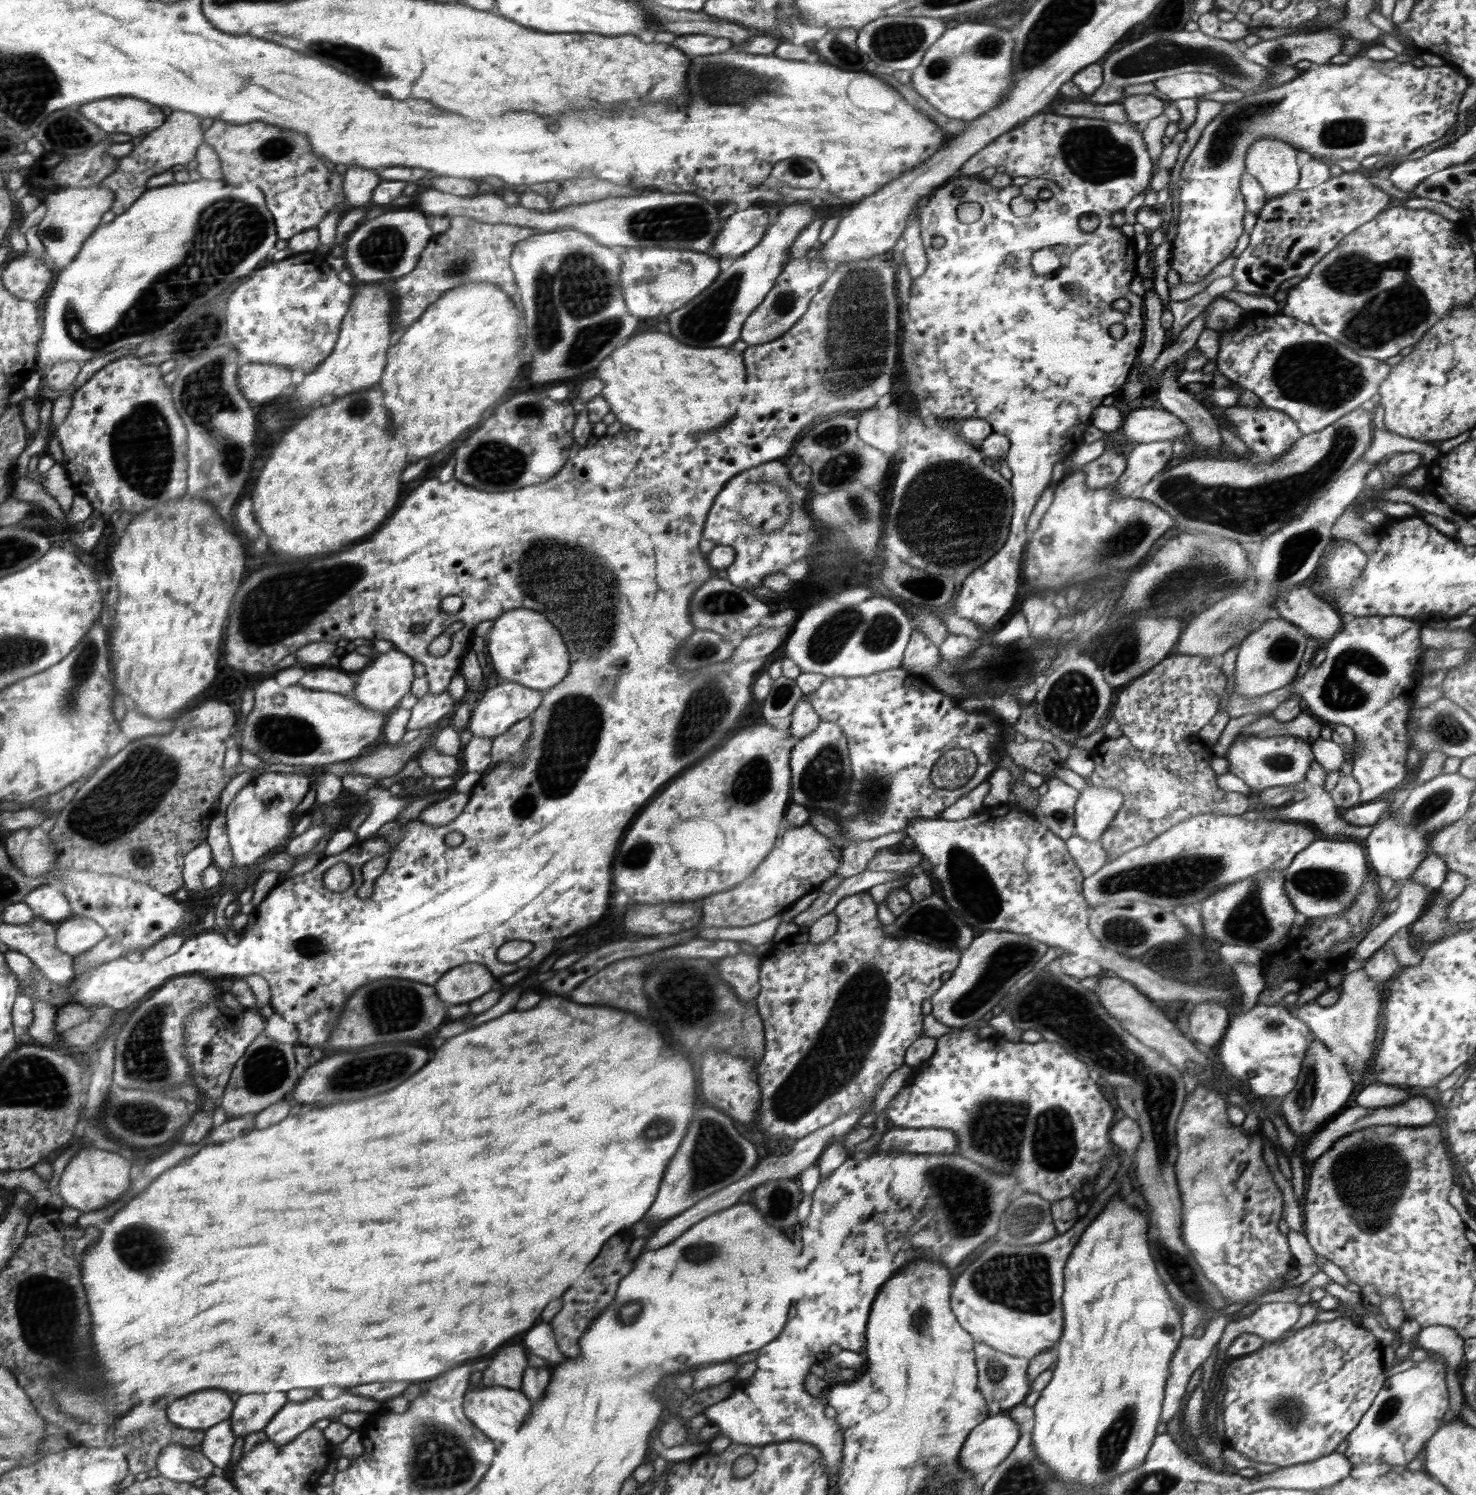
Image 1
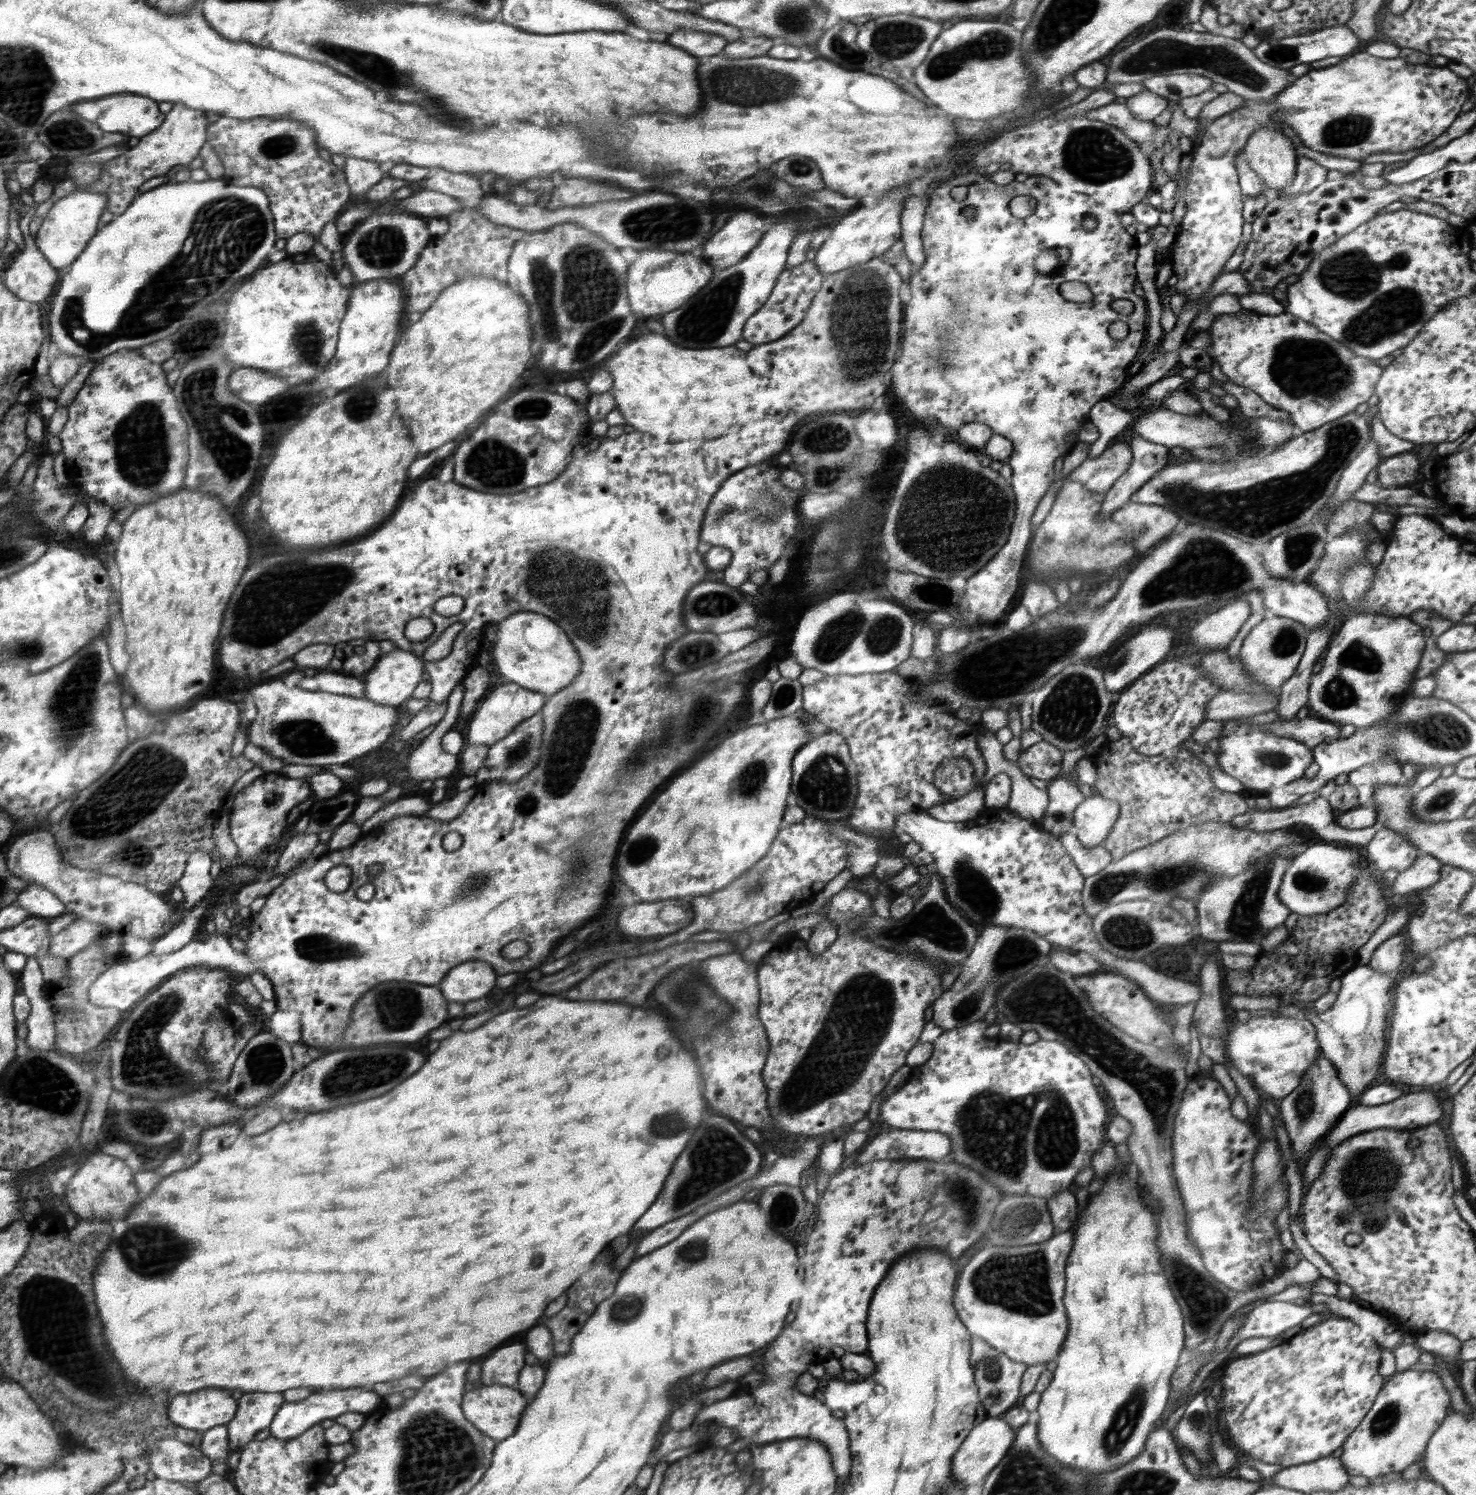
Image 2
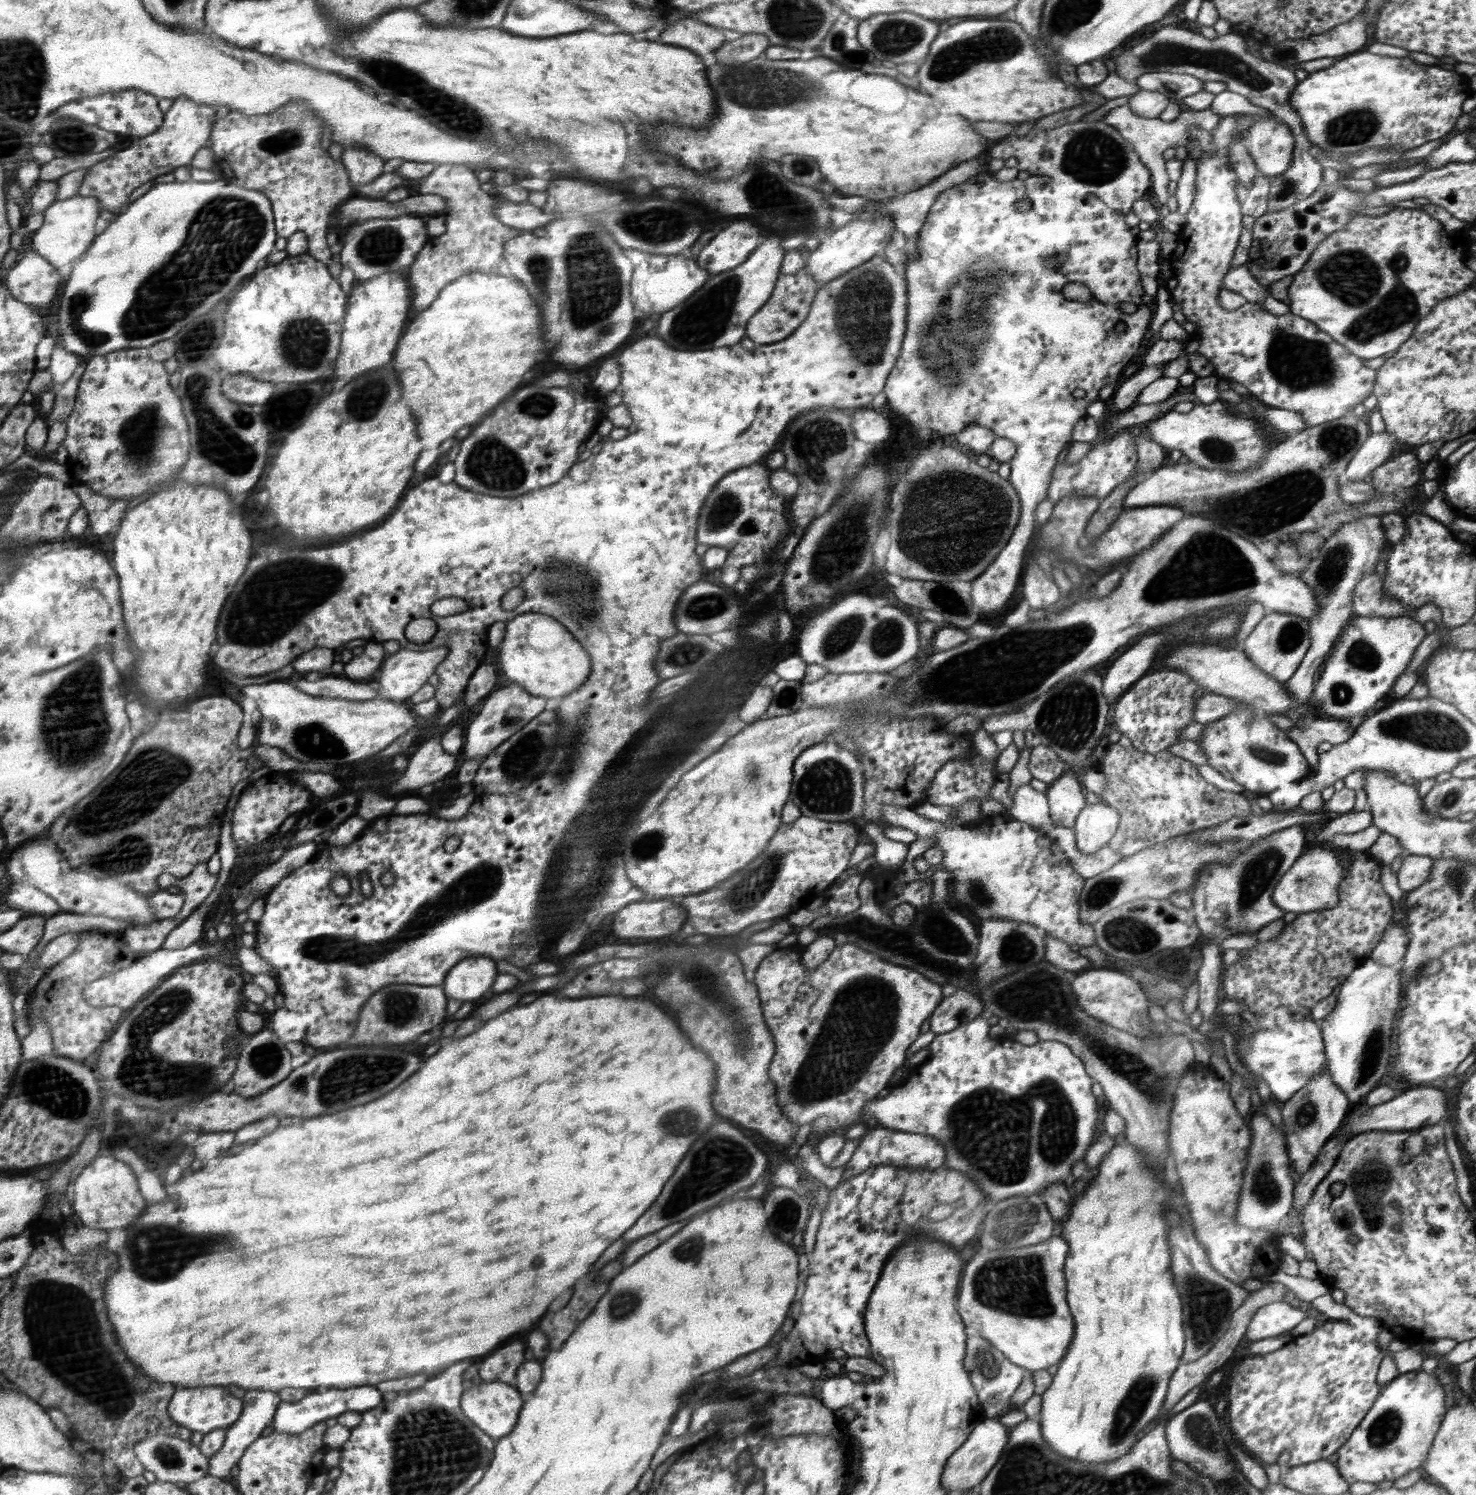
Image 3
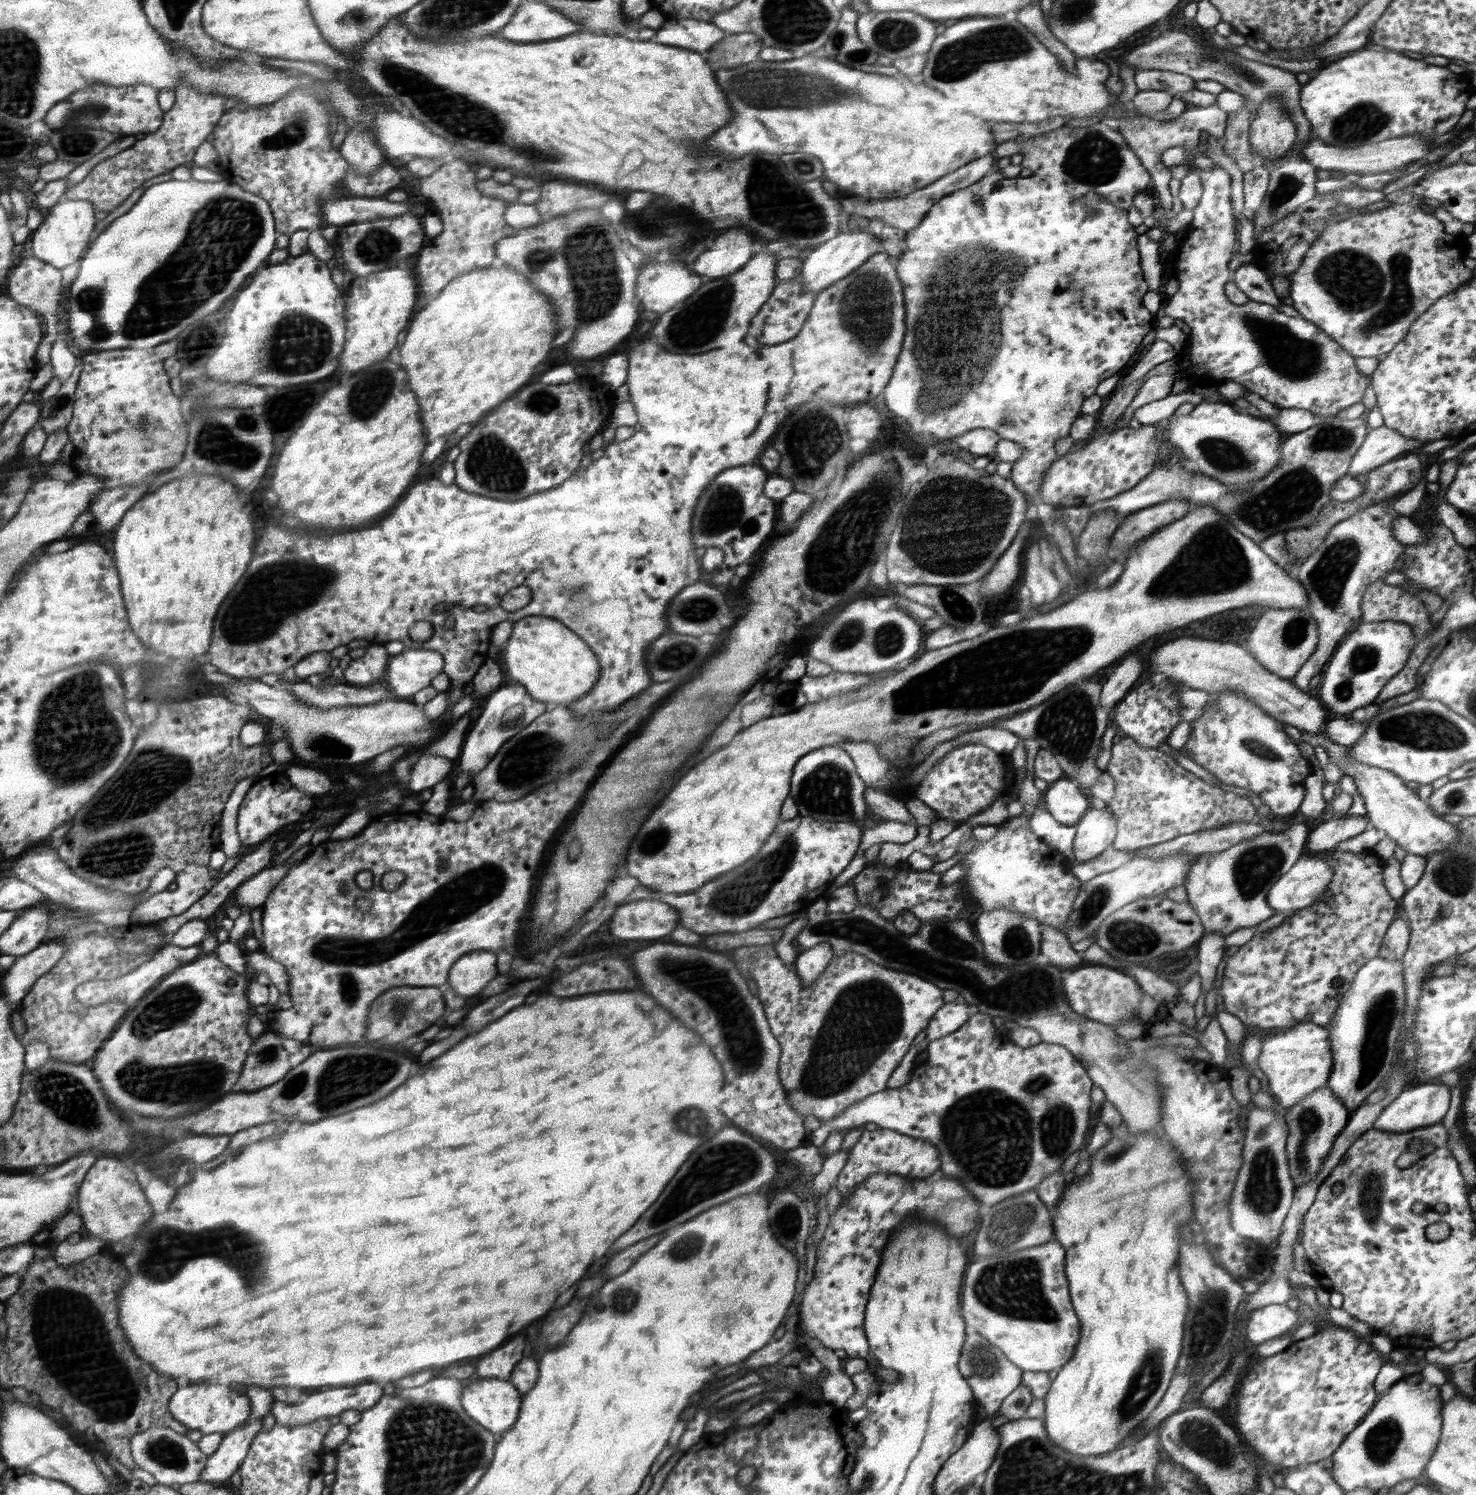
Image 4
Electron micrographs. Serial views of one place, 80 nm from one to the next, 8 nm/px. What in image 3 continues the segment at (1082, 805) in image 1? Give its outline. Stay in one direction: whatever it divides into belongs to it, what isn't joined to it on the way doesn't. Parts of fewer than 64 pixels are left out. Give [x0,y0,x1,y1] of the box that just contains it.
[1073,802,1120,854]

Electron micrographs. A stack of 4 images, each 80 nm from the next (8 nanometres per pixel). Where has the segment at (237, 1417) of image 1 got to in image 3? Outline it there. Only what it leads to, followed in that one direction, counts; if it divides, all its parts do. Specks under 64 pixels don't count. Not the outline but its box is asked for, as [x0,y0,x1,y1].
[208,1390,281,1479]

